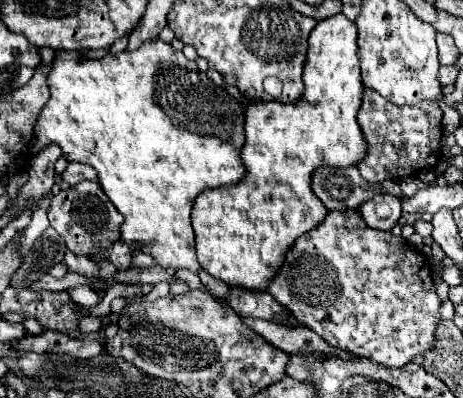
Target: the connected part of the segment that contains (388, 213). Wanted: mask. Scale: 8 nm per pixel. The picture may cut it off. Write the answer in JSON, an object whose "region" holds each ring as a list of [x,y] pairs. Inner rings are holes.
{"region":[[[379,194],[373,196],[373,200],[365,200],[361,204],[361,218],[369,228],[375,230],[391,230],[401,216],[401,204],[399,198]]]}

